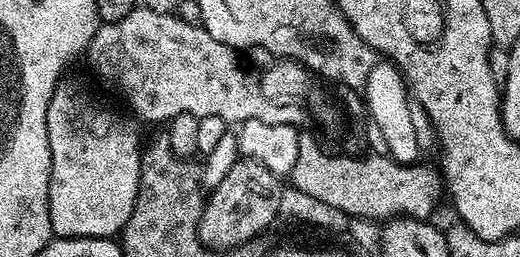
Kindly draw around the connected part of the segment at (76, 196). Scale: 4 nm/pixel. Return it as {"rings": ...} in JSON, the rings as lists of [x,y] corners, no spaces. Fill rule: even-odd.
{"rings":[[[67,85],[57,87],[46,109],[52,184],[48,212],[53,236],[61,239],[107,239],[123,232],[140,184],[140,135],[116,111],[95,107]]]}

